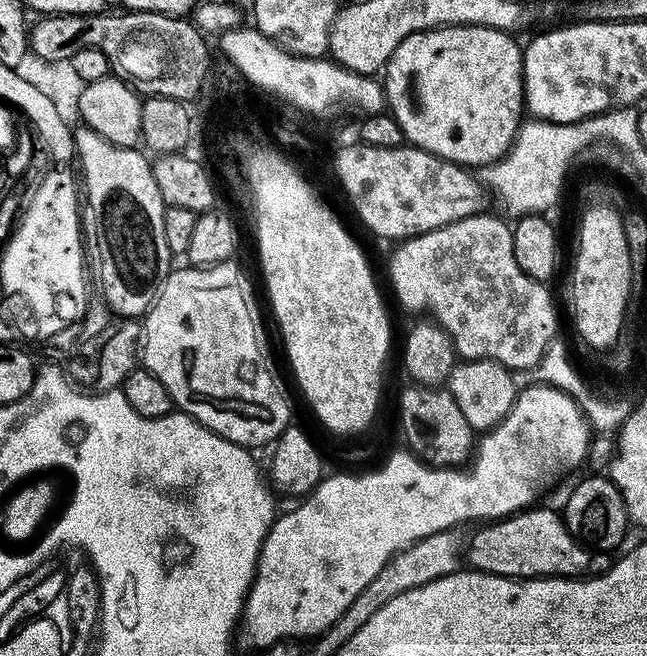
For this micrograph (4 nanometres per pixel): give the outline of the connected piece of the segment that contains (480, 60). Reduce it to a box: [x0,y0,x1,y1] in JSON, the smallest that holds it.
[382,24,524,168]

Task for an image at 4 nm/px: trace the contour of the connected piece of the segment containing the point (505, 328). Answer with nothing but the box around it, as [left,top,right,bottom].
[388,214,557,369]

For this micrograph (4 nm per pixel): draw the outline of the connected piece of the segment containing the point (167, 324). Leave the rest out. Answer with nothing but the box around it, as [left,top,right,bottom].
[142,262,293,450]

